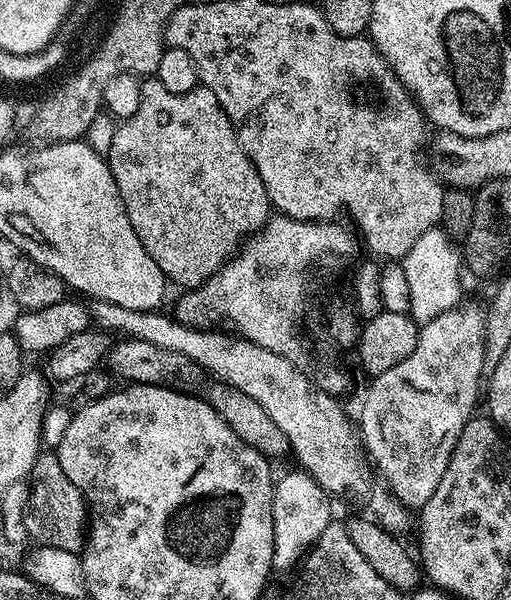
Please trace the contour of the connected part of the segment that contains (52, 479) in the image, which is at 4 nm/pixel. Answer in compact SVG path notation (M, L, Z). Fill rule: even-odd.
M44 452L36 458L36 462L28 475L28 505L26 505L25 528L32 540L36 540L36 544L41 547L52 547L57 550L68 550L79 553L84 546L87 529L87 504L84 501L84 496L72 483L70 478L67 478L65 471L62 470L61 463L58 462L55 453Z

